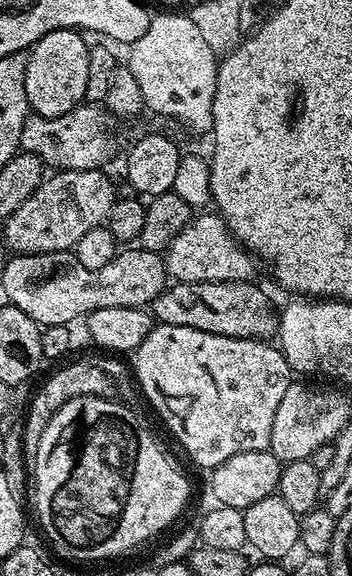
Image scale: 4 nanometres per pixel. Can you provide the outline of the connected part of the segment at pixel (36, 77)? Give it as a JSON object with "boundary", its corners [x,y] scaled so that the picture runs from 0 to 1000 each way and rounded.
{"boundary":[[[173,50],[145,54],[122,61],[114,69],[91,76],[77,90],[74,101],[74,168],[80,170],[82,188],[99,198],[119,203],[176,203],[176,196],[199,196],[199,189],[230,184],[241,177],[244,161],[244,125],[256,115],[256,99],[250,97],[253,69],[216,50]]]}

